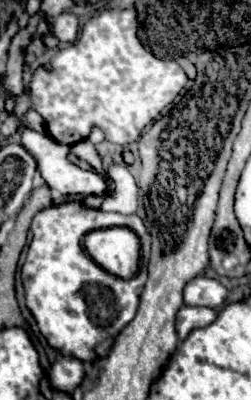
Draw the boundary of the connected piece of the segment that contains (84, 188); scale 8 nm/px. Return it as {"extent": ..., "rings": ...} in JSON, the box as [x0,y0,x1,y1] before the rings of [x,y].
{"extent":[22,128,108,195],"rings":[[[24,128],[24,130],[22,130],[22,144],[24,144],[24,148],[26,148],[32,156],[38,158],[38,170],[40,170],[40,174],[44,176],[46,184],[50,184],[50,186],[61,195],[103,195],[107,191],[108,184],[106,180],[94,170],[82,170],[80,166],[72,164],[72,162],[68,160],[68,146],[56,142],[54,138],[44,136],[44,134],[38,134],[38,132],[34,132],[32,128]]]}

